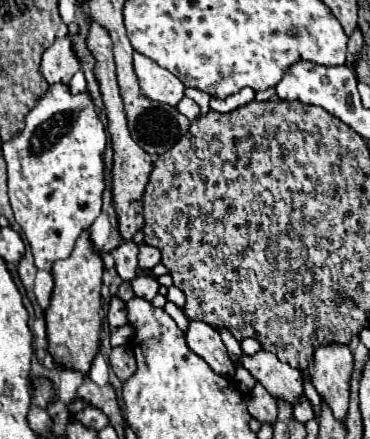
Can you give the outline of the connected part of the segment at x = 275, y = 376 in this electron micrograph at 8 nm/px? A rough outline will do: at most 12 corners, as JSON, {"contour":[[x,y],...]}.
{"contour":[[272,352],[242,356],[244,366],[276,400],[300,402],[310,376]]}

